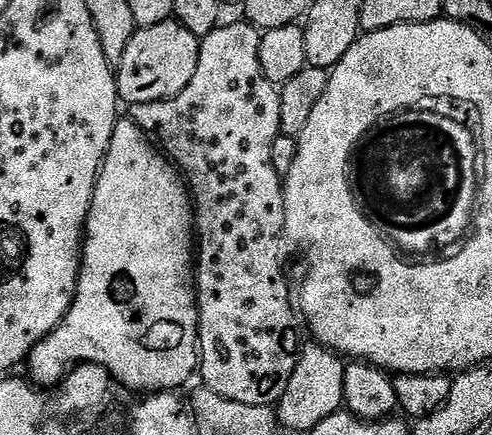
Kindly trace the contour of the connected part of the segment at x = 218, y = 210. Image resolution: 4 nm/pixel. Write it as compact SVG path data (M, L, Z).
M238 20L228 26L228 24L222 24L217 29L210 32L206 38L200 39L201 51L199 52L199 64L195 64L195 76L191 76L191 84L187 84L187 88L183 88L183 92L179 92L175 96L171 96L167 100L159 100L158 102L148 102L147 104L132 104L128 107L128 117L132 118L135 124L139 124L142 130L146 132L154 132L157 130L157 134L161 137L159 146L162 151L171 159L174 166L181 171L191 195L191 201L193 203L193 221L195 223L195 289L197 291L197 344L199 347L199 378L202 378L201 382L208 387L211 392L218 393L219 396L226 397L227 400L239 401L240 404L247 405L265 405L269 407L276 407L281 397L284 394L284 390L288 386L288 380L291 378L293 370L295 370L297 355L299 351L299 341L297 342L297 322L299 326L299 314L295 309L295 298L289 295L289 282L285 279L285 274L281 271L281 238L283 239L283 233L285 231L285 197L283 191L283 178L275 172L275 164L271 164L271 148L275 144L278 134L281 133L281 125L279 124L279 90L271 84L271 80L267 80L267 76L263 76L263 68L259 64L259 44L261 43L261 34L250 26L248 22L244 20Z

